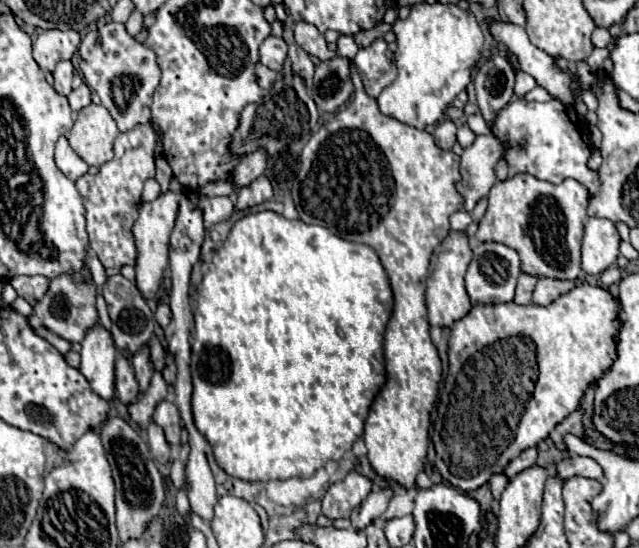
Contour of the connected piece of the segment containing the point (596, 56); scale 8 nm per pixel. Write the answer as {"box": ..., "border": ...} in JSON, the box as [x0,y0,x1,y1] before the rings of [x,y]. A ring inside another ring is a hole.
{"box":[587,41,615,69],"border":[[[611,41],[605,49],[595,49],[591,55],[589,55],[589,59],[587,59],[587,63],[593,69],[599,69],[601,65],[603,65],[603,61],[609,57],[609,53],[613,51],[613,47],[615,47],[615,41]]]}

